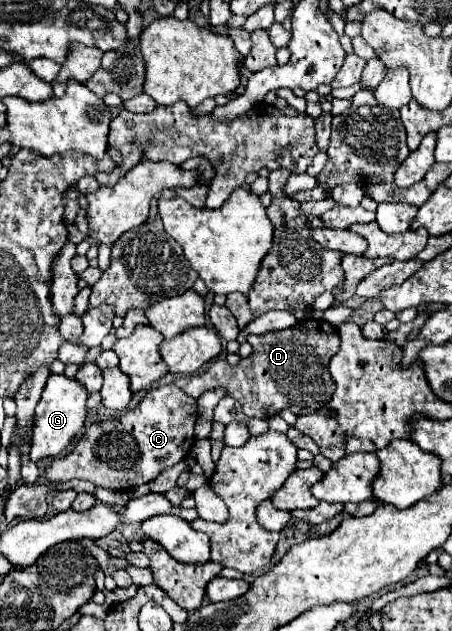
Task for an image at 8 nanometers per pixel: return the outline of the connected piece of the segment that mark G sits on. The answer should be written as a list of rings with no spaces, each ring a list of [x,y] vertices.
[[[55,373],[49,375],[41,401],[37,403],[37,409],[35,409],[35,429],[33,429],[33,443],[31,443],[31,453],[29,453],[31,461],[37,463],[41,459],[55,459],[71,445],[75,435],[85,425],[87,395],[89,395],[87,389],[83,389],[79,381],[69,379],[65,375],[55,375]]]

